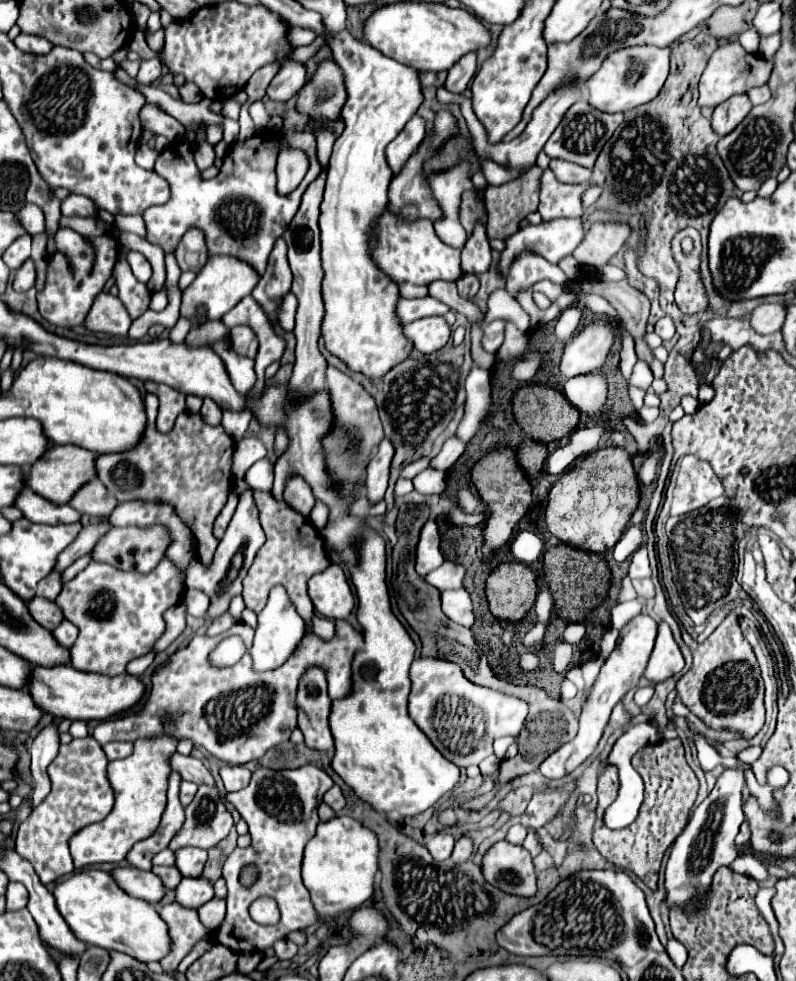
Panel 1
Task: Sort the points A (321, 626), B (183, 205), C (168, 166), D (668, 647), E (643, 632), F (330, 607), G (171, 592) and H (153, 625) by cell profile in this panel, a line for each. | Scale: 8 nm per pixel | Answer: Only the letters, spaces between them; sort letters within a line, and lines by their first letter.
A
B C
D
E
F
G H

